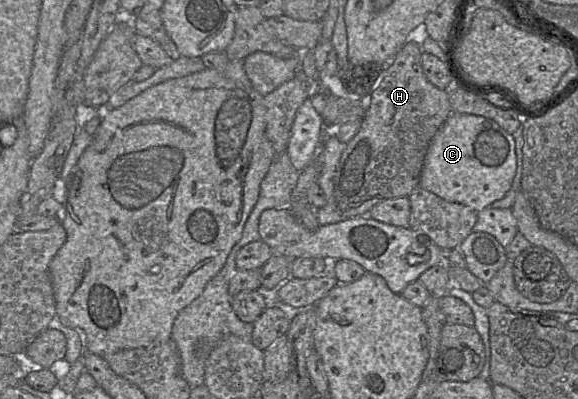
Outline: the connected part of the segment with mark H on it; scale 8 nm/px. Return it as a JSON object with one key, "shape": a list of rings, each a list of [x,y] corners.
{"shape":[[[409,39],[385,66],[381,78],[366,100],[366,112],[361,126],[346,144],[334,176],[334,196],[345,219],[369,214],[371,208],[383,200],[408,197],[419,187],[424,158],[430,141],[453,112],[449,91],[431,84],[422,70],[423,50],[417,39]]]}

